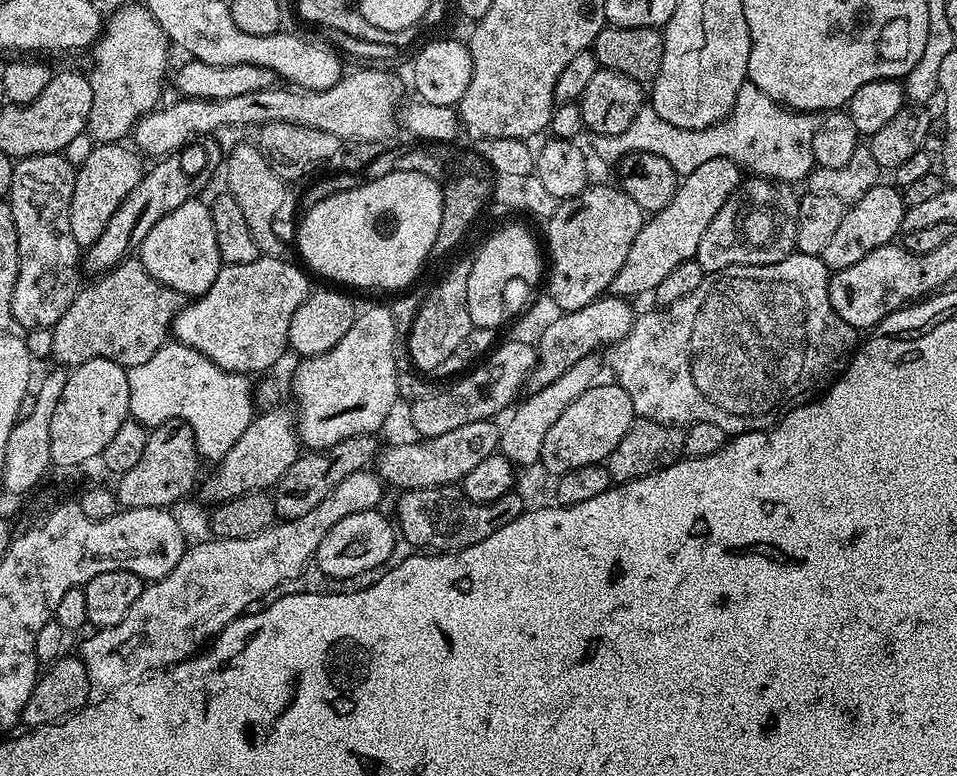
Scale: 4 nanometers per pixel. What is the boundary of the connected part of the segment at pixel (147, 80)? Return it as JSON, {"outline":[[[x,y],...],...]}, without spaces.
{"outline":[[[143,3],[128,4],[103,21],[102,31],[90,49],[92,72],[87,73],[93,101],[86,132],[93,136],[93,141],[102,144],[123,141],[140,117],[161,103],[160,87],[168,72],[168,48],[168,36]]]}

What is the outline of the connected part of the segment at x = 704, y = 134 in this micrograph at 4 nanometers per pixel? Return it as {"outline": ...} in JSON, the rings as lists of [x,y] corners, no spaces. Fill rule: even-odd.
{"outline":[[[747,80],[739,91],[735,105],[725,120],[704,128],[681,129],[671,126],[658,116],[657,112],[650,106],[640,109],[639,114],[634,118],[634,122],[627,127],[626,131],[618,135],[602,135],[593,137],[594,150],[597,156],[606,161],[619,163],[624,157],[634,153],[650,153],[665,158],[674,166],[677,175],[685,176],[692,173],[705,162],[713,161],[714,158],[722,158],[734,162],[745,171],[752,171],[753,175],[772,179],[779,183],[798,184],[807,179],[807,176],[815,167],[813,158],[813,138],[823,124],[823,117],[819,113],[793,112],[785,108],[783,104],[777,104],[764,92],[758,90],[751,81]]]}

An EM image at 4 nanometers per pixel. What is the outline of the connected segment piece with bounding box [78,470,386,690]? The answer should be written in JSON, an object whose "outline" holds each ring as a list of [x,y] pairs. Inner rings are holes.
{"outline":[[[375,471],[355,472],[342,478],[302,518],[277,522],[250,538],[207,538],[193,548],[191,545],[170,574],[145,587],[118,626],[93,631],[93,636],[81,646],[78,656],[92,675],[93,685],[101,684],[104,690],[129,688],[149,674],[189,659],[197,651],[196,644],[219,636],[229,622],[245,615],[255,600],[267,592],[275,593],[275,588],[287,580],[299,581],[305,571],[304,563],[315,557],[322,538],[342,518],[379,509],[384,492],[385,481]]]}

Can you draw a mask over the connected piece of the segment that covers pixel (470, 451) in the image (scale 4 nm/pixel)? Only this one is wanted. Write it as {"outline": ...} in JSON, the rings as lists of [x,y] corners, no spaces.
{"outline":[[[495,419],[479,420],[469,422],[467,426],[458,426],[458,430],[449,430],[446,434],[427,437],[420,444],[396,444],[393,448],[388,448],[379,453],[375,461],[374,468],[377,473],[386,481],[387,487],[407,490],[410,488],[441,488],[447,484],[459,485],[485,458],[497,455],[500,446],[501,425]]]}

